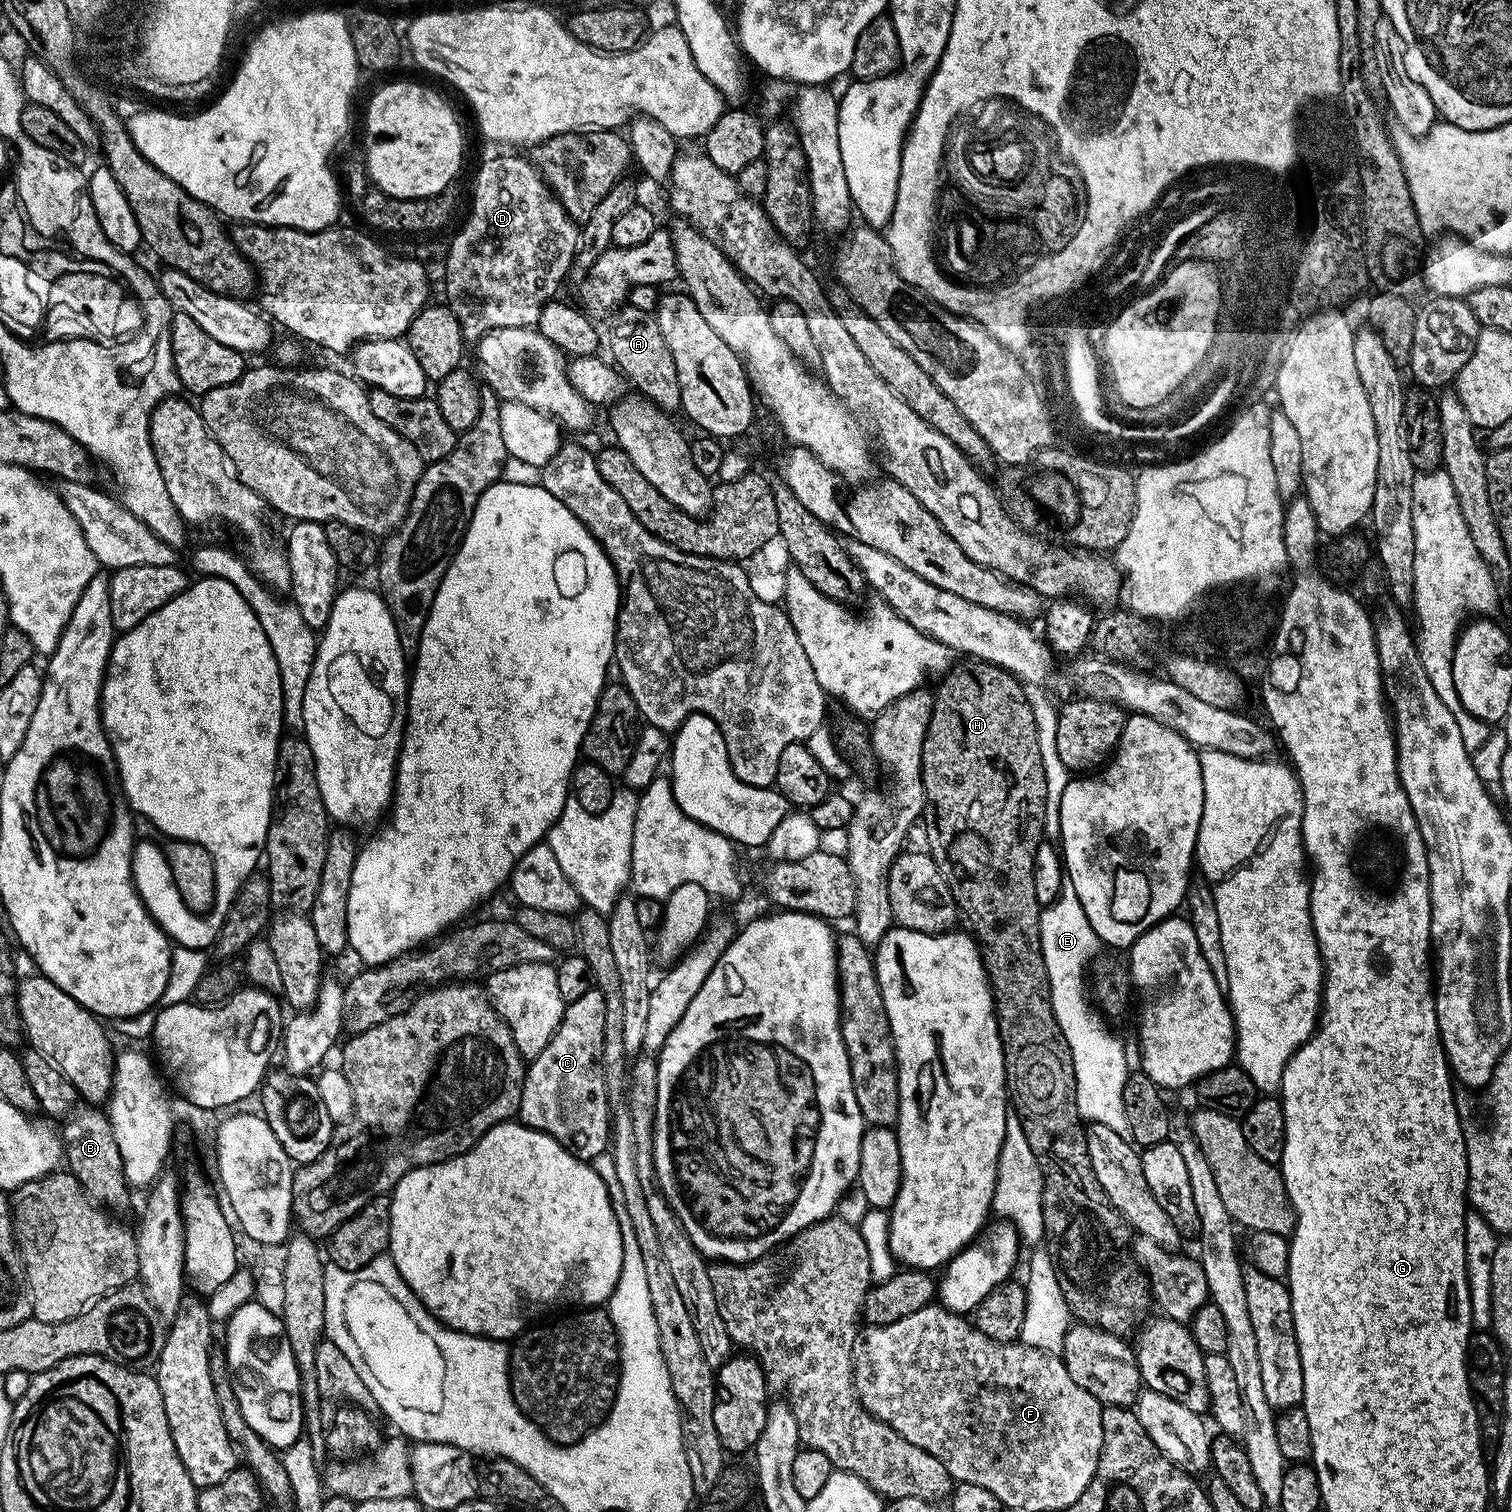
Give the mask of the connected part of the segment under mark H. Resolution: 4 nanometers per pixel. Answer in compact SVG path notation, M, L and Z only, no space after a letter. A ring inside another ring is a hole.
M969 659L966 663L956 662L948 672L944 673L940 681L940 689L935 689L932 702L932 713L926 730L926 738L922 746L922 766L924 767L924 815L922 825L928 835L927 851L932 860L938 866L938 870L946 878L948 889L952 891L952 897L956 900L956 907L968 919L967 927L971 935L980 946L984 957L984 969L988 975L988 985L992 987L992 1004L996 1008L996 1021L998 1022L998 1034L1002 1042L1002 1054L1004 1055L1004 1076L1008 1079L1008 1095L1011 1107L1021 1119L1022 1130L1025 1131L1030 1149L1037 1158L1038 1166L1044 1175L1044 1189L1042 1190L1042 1222L1044 1223L1043 1243L1052 1255L1052 1264L1058 1274L1058 1286L1062 1286L1062 1294L1068 1303L1068 1311L1081 1324L1091 1324L1106 1332L1112 1332L1118 1337L1127 1337L1127 1332L1132 1327L1145 1319L1144 1311L1150 1306L1149 1283L1145 1273L1134 1263L1133 1257L1125 1249L1130 1244L1130 1229L1128 1223L1116 1207L1106 1198L1102 1186L1098 1186L1098 1178L1094 1174L1094 1166L1090 1162L1088 1153L1088 1133L1085 1121L1082 1119L1076 1101L1076 1075L1074 1074L1074 1062L1070 1054L1070 1046L1066 1046L1066 1038L1058 1026L1058 1018L1054 1018L1052 999L1050 998L1050 986L1046 974L1046 962L1040 945L1040 914L1042 905L1038 902L1038 894L1034 886L1034 874L1036 873L1036 852L1040 849L1045 839L1044 827L1044 801L1048 799L1046 794L1046 774L1042 770L1042 732L1036 729L1036 708L1026 700L1023 693L1023 683L1011 676L1005 668L996 664L988 664L985 660Z

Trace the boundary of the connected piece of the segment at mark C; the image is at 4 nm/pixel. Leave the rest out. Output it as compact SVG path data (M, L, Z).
M593 986L582 998L566 1005L560 1025L550 1038L546 1050L527 1065L520 1099L519 1119L529 1128L539 1128L552 1137L579 1160L591 1162L606 1151L610 1144L610 1105L608 1091L602 1078L602 1038L606 1030L606 998Z

